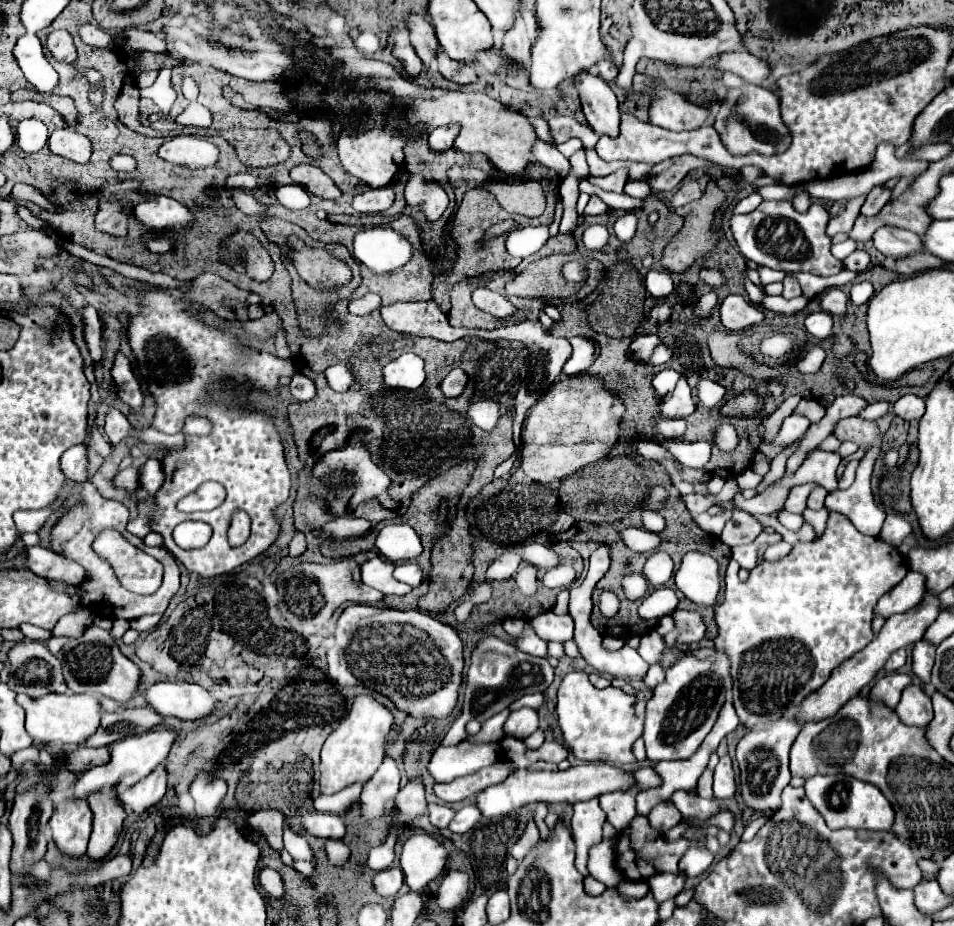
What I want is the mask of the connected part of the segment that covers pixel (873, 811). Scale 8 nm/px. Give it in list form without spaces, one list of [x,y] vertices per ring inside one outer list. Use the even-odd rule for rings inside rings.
[[[834,774],[834,776],[812,776],[804,784],[808,800],[814,804],[814,808],[824,816],[826,824],[832,830],[840,828],[866,828],[866,830],[890,830],[894,822],[894,810],[886,802],[884,794],[868,782],[860,782],[846,774]]]

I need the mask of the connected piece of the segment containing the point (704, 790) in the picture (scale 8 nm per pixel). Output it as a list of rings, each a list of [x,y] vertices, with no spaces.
[[[706,768],[702,772],[702,776],[698,778],[698,794],[702,798],[714,798],[714,794],[712,794],[712,770],[710,768]]]

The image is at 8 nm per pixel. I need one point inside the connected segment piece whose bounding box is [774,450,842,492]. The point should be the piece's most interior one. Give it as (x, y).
(820, 466)

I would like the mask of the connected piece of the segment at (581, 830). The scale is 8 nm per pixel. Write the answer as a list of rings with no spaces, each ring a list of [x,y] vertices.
[[[574,804],[574,816],[572,816],[572,834],[576,842],[576,868],[588,876],[586,862],[588,862],[588,848],[598,844],[600,834],[594,830],[594,816],[604,816],[600,806],[578,806]]]

